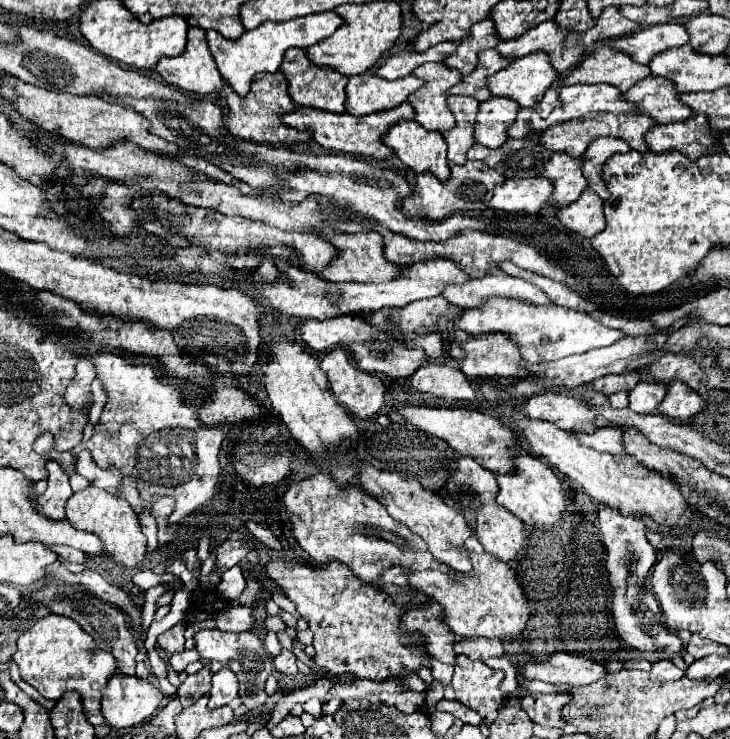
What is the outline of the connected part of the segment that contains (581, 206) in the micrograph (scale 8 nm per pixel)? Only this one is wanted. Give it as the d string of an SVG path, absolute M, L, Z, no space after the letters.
M585 190L579 200L573 204L561 208L557 212L559 222L569 232L581 234L585 238L593 238L605 228L605 216L603 216L603 200L599 200L597 194L591 190Z

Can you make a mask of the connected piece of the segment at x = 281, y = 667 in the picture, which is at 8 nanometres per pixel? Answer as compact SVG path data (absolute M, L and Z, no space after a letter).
M283 650L279 656L273 658L275 670L281 672L281 674L285 674L285 676L293 676L293 678L299 676L299 670L297 670L297 664L295 662L297 662L297 658L289 650Z

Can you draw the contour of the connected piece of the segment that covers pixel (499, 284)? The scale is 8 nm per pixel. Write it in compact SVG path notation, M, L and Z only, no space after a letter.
M499 268L487 270L487 274L483 278L471 278L471 282L465 282L463 286L455 284L455 286L447 286L447 290L443 290L441 294L447 302L455 304L455 306L479 306L481 302L485 302L491 296L501 296L501 298L525 298L537 306L545 306L549 304L549 298L531 282L525 282L521 278L513 278L507 276L505 272L501 272Z

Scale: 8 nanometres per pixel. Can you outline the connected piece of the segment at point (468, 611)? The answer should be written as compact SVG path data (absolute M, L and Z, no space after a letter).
M471 536L465 542L465 548L473 560L473 576L455 574L455 578L449 578L437 570L427 572L411 572L407 570L409 582L417 592L427 594L435 602L439 602L445 610L445 624L463 638L499 638L503 640L517 640L521 638L521 632L527 626L527 620L531 616L531 608L527 604L527 598L523 594L523 588L517 580L515 570L505 564L503 560L495 558L493 554L485 552L481 542Z

